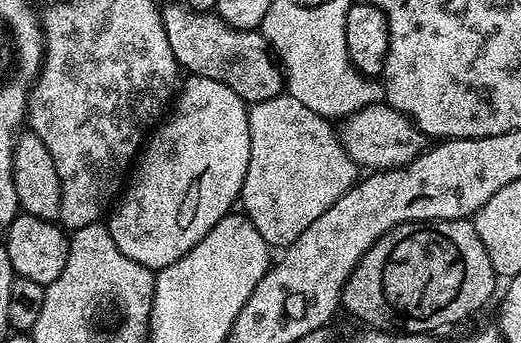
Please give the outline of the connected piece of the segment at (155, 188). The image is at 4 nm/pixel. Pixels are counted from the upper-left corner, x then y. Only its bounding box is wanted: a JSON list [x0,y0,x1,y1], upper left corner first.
[107,75,251,273]

